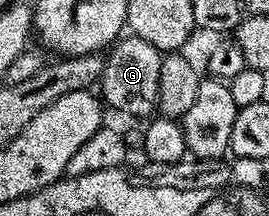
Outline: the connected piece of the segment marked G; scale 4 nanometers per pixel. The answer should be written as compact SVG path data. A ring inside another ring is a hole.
M135 36L121 37L107 51L104 59L104 71L98 83L103 101L109 107L112 105L120 114L129 114L132 118L144 118L143 120L151 119L157 113L158 72L161 57L161 51L146 44L146 40Z

